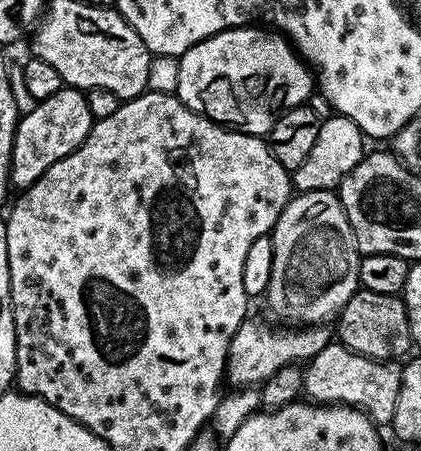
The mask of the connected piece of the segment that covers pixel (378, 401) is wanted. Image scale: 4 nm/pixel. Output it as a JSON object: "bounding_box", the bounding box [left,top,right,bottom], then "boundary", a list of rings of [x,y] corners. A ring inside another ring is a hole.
{"bounding_box":[303,342,402,426],"boundary":[[[330,342],[310,358],[303,368],[303,392],[322,406],[359,408],[378,426],[392,425],[395,402],[399,402],[402,365],[359,354],[339,342]]]}

